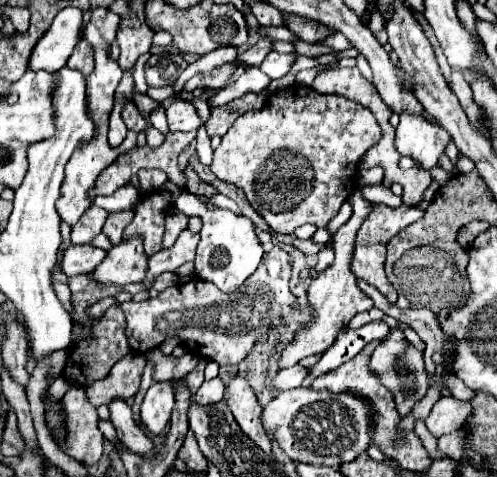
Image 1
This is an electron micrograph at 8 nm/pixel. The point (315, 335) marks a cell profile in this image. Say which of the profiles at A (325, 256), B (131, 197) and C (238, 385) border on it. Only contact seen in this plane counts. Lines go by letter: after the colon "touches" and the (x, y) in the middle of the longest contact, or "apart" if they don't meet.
A: touches (332, 260)
B: apart
C: apart

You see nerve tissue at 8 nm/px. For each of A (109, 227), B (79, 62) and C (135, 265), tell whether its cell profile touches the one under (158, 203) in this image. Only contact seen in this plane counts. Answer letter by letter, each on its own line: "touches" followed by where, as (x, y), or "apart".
A: touches (128, 224)
B: apart
C: touches (143, 242)

